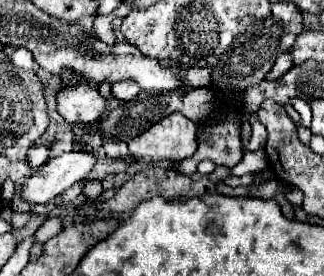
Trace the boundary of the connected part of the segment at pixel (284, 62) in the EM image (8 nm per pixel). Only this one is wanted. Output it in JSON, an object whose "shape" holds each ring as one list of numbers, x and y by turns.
{"shape":[[283,53,283,55,281,55,277,61,275,61,275,65,271,67,271,71,267,73,267,79,269,79,269,81,273,81,273,79,279,79,279,75,287,73,287,71,291,69,291,65,293,65,291,53]]}

